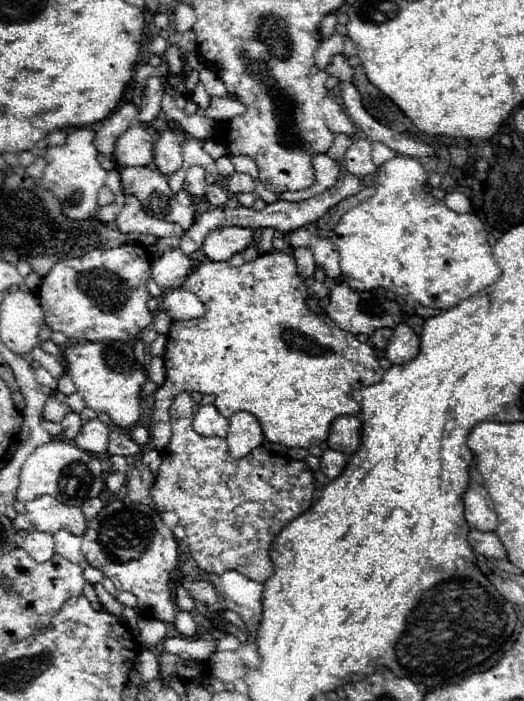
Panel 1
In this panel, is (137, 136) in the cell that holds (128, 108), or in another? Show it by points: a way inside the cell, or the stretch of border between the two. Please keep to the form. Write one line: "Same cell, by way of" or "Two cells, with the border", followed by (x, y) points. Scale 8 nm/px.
Two cells, with the border (114, 160), (114, 148), (117, 139), (126, 130), (128, 130), (128, 128), (130, 128), (132, 124), (135, 124), (137, 121)

